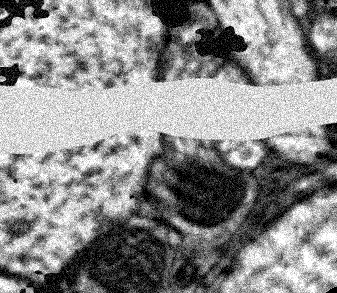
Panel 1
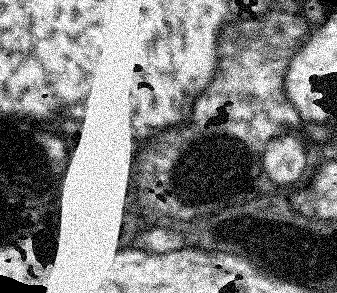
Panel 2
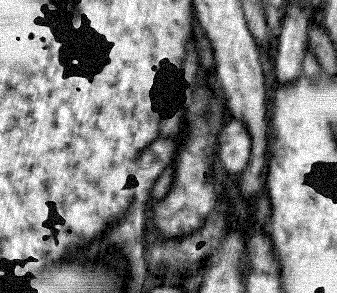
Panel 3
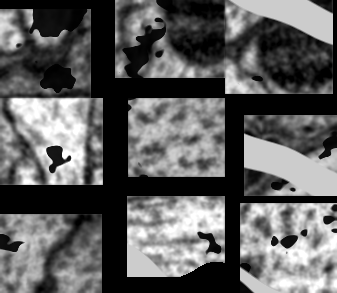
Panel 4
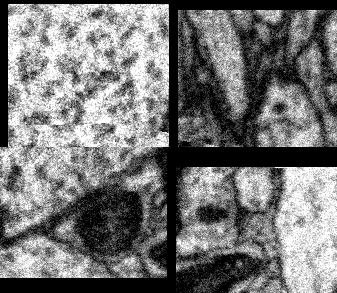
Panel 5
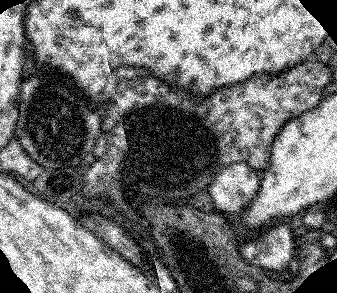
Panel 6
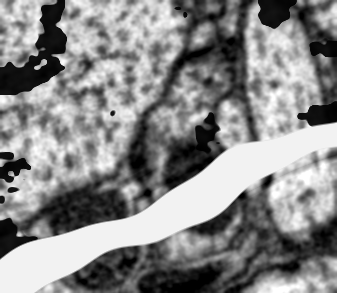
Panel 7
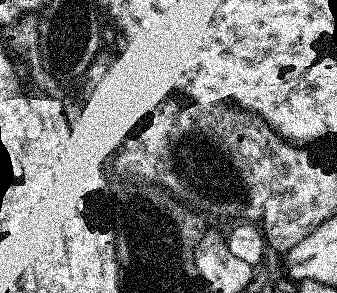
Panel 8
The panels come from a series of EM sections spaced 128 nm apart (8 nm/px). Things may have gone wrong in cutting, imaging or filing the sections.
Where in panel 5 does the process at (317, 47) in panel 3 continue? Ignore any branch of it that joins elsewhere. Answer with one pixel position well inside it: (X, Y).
(334, 94)

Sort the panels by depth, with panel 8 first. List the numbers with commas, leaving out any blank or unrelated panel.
8, 2, 6, 4, 1, 7, 5, 3

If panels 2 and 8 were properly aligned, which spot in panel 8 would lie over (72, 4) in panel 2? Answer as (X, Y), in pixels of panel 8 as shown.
(238, 36)

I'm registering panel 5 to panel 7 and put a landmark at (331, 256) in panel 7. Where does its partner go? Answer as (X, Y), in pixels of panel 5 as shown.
(336, 278)

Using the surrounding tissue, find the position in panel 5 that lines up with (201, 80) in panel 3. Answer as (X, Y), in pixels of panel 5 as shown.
(196, 110)

